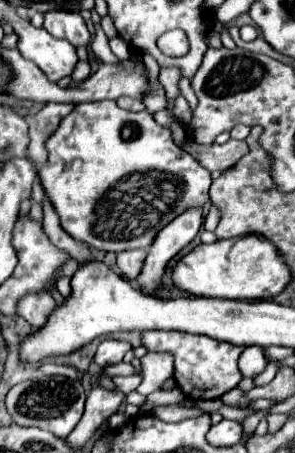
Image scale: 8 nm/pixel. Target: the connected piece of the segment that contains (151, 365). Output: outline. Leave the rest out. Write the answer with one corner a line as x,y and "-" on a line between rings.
146,353
140,361
142,361
142,383
136,391
146,397
152,391
160,389
160,385
170,377
174,357
170,353

